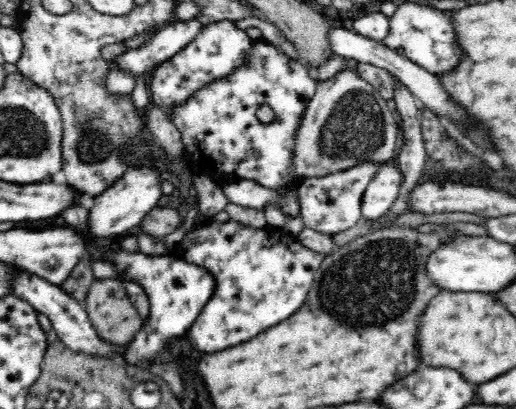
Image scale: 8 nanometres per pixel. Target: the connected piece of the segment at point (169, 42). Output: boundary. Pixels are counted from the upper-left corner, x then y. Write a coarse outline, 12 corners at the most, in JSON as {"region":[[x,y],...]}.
{"region":[[174,19],[111,66],[136,76],[190,44],[205,24]]}

